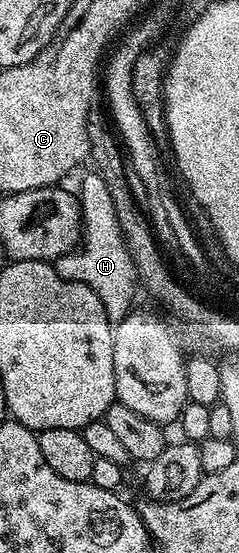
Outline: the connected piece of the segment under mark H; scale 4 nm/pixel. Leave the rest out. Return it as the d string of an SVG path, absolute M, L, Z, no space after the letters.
M89 171L80 181L78 190L83 232L79 246L54 261L58 275L68 282L81 282L90 287L102 301L107 319L115 327L131 312L131 303L136 291L138 280L134 260L123 241L119 230L118 216L115 214L115 204L106 183L95 171Z

